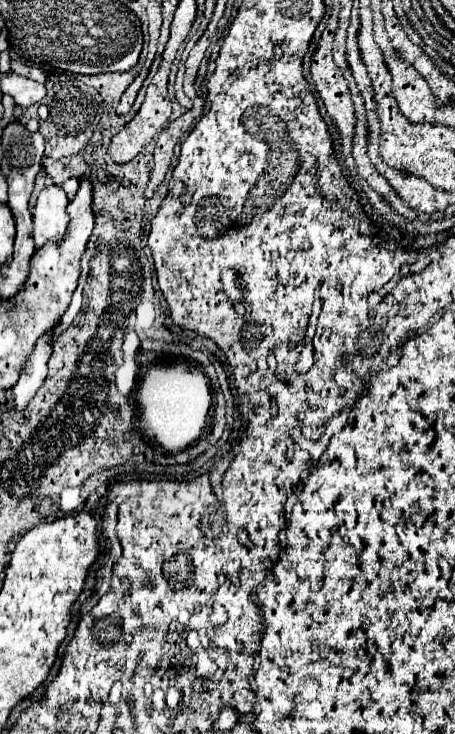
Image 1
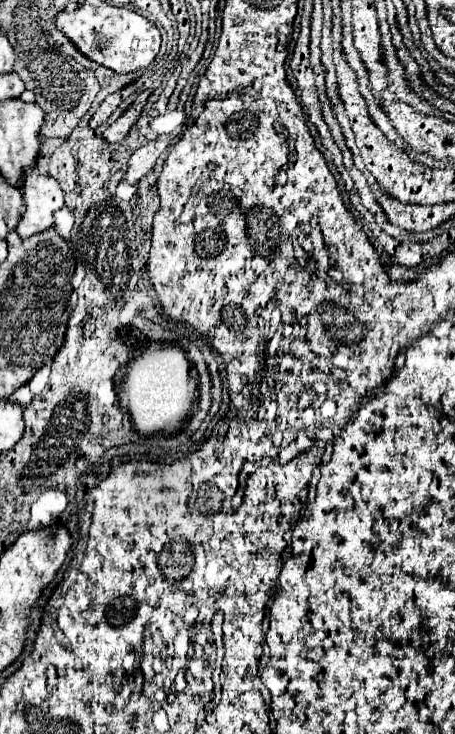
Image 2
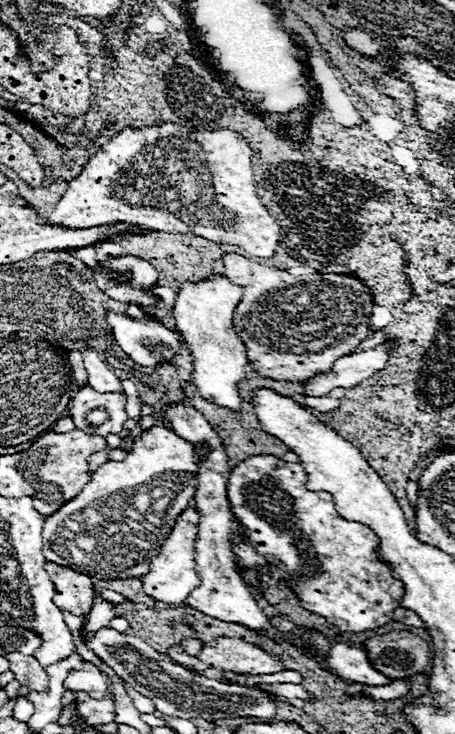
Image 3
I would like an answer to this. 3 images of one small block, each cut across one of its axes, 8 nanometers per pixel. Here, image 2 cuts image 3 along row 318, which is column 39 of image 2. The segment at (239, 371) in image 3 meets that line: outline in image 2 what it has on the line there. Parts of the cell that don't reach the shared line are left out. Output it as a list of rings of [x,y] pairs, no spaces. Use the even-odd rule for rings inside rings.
[[[26,174],[26,206],[16,228],[22,238],[30,238],[54,224],[54,212],[64,206],[60,184],[52,176]]]

